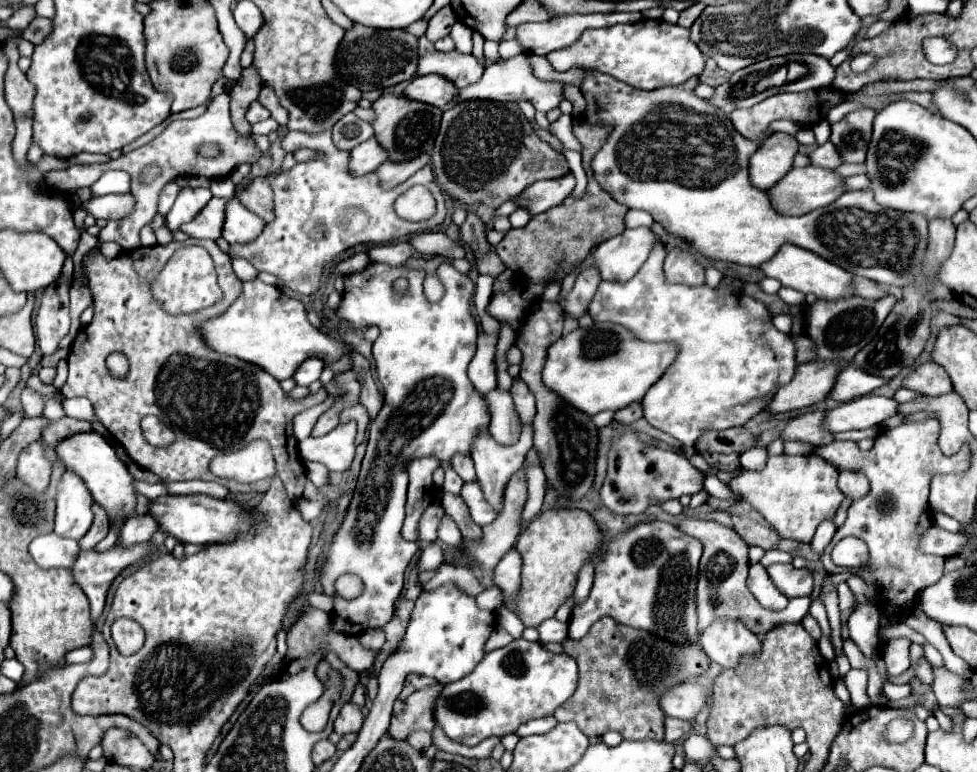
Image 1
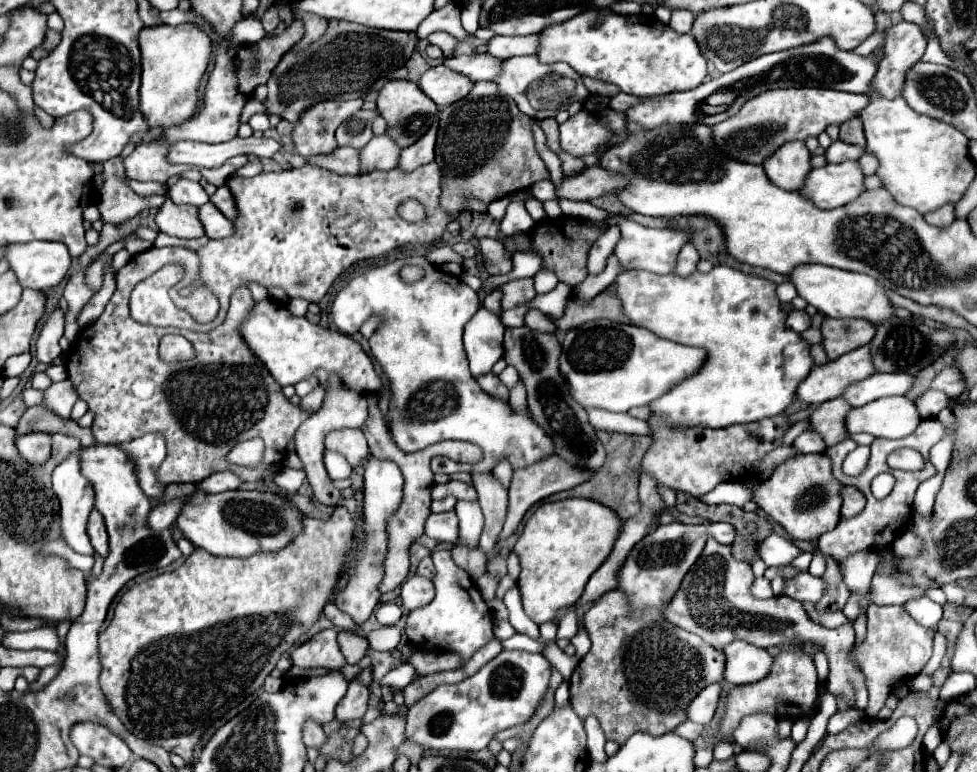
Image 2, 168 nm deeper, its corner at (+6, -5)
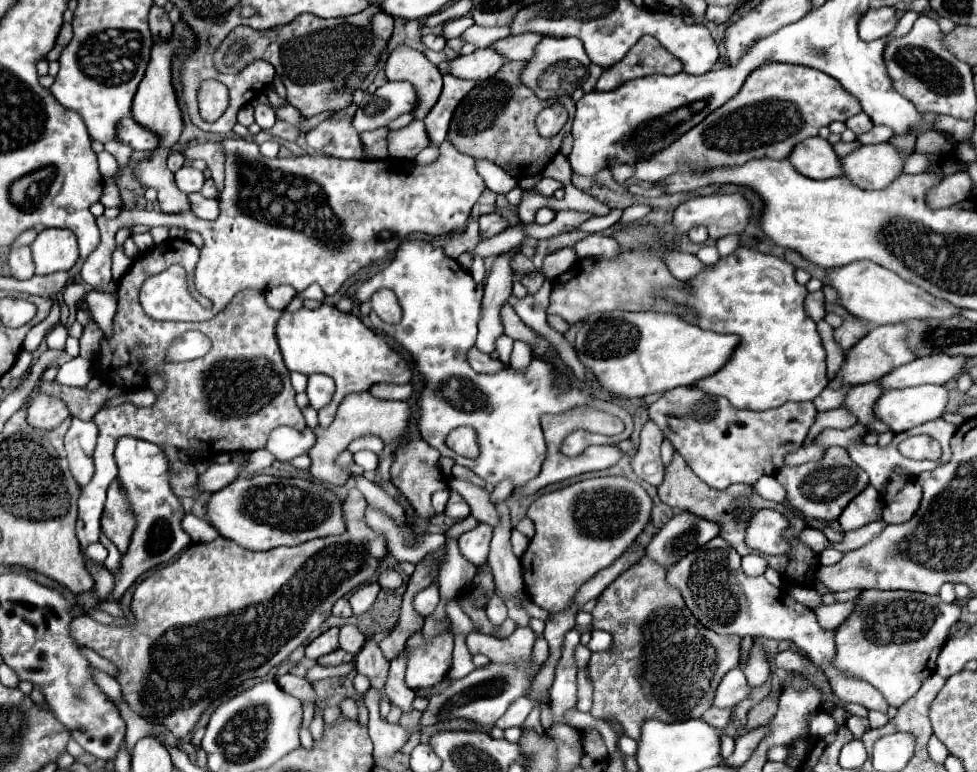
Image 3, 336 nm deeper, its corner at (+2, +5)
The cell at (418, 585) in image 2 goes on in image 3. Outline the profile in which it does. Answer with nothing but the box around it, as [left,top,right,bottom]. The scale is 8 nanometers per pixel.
[413,584,439,618]

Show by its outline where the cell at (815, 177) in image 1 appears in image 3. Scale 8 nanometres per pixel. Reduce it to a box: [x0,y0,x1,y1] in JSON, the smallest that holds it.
[841,144,907,190]

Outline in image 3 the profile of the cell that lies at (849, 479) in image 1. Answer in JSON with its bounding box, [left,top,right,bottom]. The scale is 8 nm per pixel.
[839,486,883,532]

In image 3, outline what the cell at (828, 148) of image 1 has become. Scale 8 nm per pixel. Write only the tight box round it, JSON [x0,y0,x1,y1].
[857,126,893,144]

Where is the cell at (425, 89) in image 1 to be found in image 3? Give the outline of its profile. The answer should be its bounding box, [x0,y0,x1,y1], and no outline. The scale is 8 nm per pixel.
[449,48,505,80]

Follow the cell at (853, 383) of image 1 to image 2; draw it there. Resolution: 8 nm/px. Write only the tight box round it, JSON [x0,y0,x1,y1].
[841,374,913,406]

